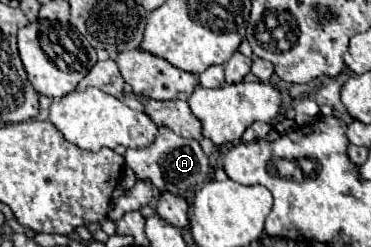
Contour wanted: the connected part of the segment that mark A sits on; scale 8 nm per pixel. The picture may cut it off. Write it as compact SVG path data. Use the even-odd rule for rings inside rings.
M158 128L158 130L160 132L152 146L146 146L140 150L128 150L124 154L126 166L130 166L134 170L138 180L148 180L158 194L170 192L176 196L184 196L188 190L194 190L196 186L200 186L206 180L206 176L210 172L208 156L202 150L198 140L182 138L174 132L170 132L168 128Z

